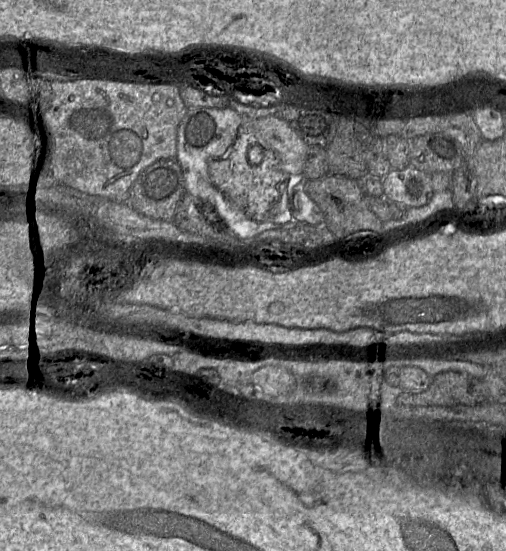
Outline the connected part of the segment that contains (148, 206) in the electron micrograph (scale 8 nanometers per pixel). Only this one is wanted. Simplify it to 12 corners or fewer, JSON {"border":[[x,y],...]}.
{"border":[[176,158],[139,176],[125,203],[173,222],[185,194]]}

